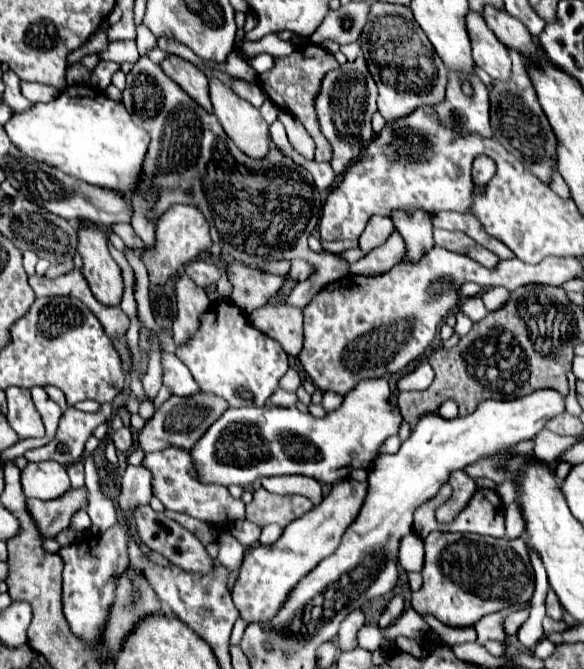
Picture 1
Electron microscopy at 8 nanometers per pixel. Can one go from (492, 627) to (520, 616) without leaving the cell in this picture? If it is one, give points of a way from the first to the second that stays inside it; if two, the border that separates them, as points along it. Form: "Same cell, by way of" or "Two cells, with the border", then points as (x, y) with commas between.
Two cells, with the border (508, 640), (502, 627), (502, 621), (510, 613), (517, 610)

